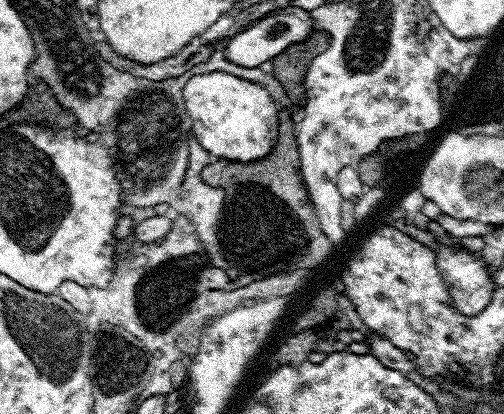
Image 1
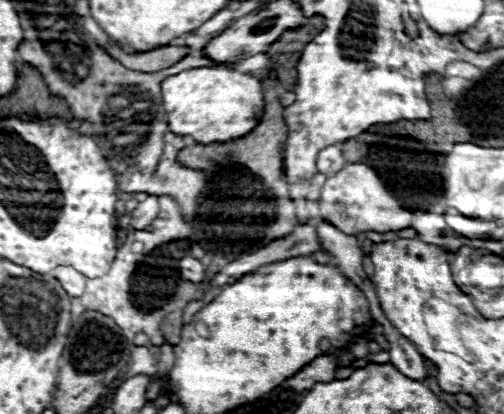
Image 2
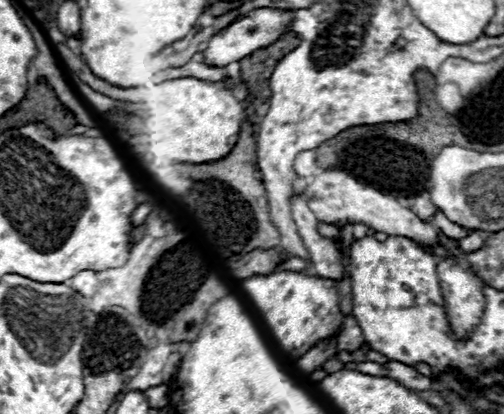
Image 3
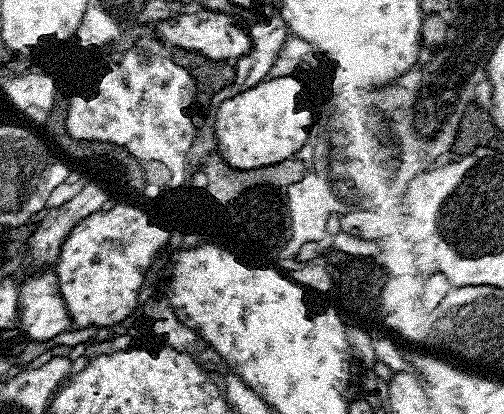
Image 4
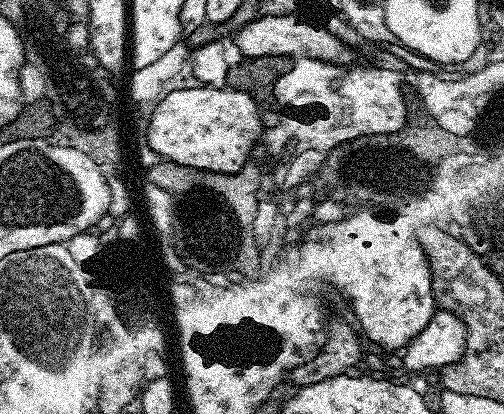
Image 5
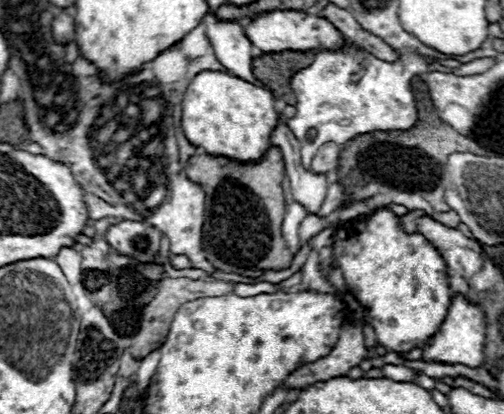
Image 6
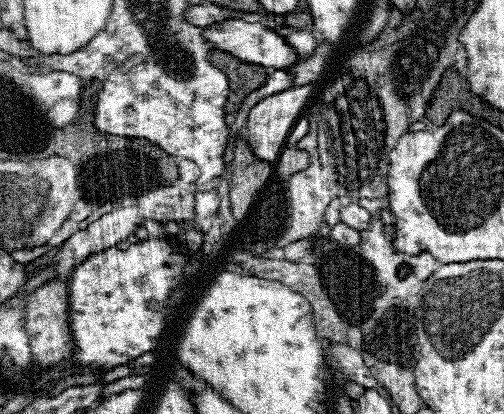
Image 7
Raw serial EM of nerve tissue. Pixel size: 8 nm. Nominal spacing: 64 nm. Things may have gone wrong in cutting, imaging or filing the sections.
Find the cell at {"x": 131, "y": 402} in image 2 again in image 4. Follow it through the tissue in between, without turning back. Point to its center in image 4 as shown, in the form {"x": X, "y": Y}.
{"x": 404, "y": 399}

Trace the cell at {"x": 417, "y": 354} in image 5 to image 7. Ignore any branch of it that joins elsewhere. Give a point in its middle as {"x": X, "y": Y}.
{"x": 47, "y": 329}

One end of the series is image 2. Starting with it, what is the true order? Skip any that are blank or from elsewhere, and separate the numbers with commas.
2, 1, 3, 7, 4, 6, 5

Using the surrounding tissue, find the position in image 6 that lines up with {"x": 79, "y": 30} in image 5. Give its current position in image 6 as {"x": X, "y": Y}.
{"x": 61, "y": 29}

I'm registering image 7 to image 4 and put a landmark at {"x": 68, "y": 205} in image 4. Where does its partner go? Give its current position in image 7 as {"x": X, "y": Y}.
{"x": 79, "y": 239}

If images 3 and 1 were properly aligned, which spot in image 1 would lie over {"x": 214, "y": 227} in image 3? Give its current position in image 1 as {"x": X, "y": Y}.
{"x": 257, "y": 242}

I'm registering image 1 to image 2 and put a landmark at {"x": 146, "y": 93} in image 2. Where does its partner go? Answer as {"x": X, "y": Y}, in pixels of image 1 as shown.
{"x": 163, "y": 100}

